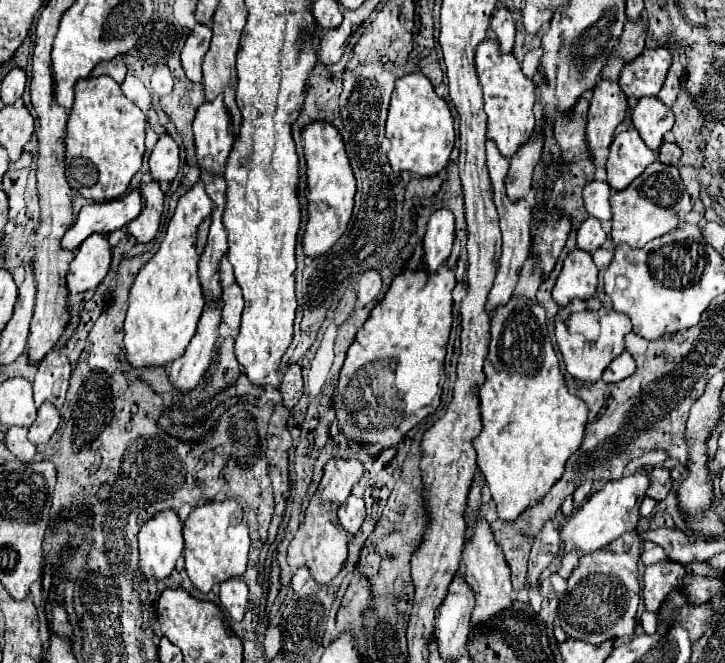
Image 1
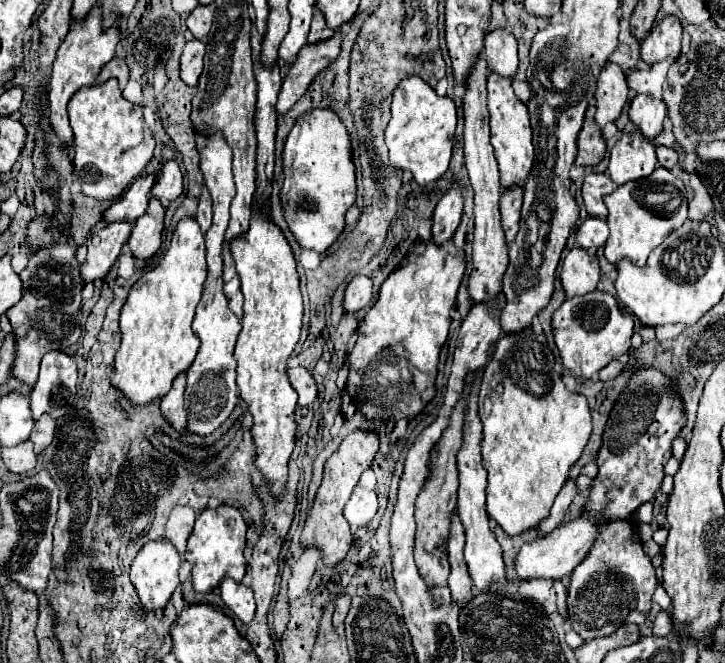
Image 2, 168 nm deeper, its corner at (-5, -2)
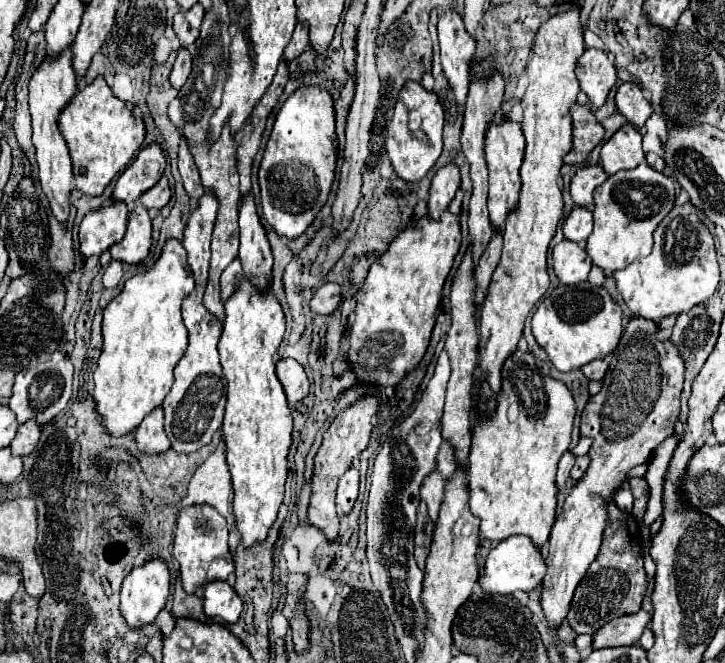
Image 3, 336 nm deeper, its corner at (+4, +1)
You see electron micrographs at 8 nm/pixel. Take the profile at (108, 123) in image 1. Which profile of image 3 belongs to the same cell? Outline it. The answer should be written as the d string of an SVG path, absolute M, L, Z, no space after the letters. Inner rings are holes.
M96 77L92 85L80 89L64 107L58 119L60 133L72 155L76 189L86 195L102 195L106 185L122 173L144 143L144 123L132 113L132 105L120 101L106 85L104 77Z

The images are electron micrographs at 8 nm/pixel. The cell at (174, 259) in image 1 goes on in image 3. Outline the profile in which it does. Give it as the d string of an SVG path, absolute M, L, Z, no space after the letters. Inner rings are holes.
M168 239L154 267L140 277L130 277L120 295L104 309L104 345L94 371L96 387L92 397L110 435L118 437L134 431L170 391L174 367L188 347L188 331L180 309L194 287L196 281L182 241Z

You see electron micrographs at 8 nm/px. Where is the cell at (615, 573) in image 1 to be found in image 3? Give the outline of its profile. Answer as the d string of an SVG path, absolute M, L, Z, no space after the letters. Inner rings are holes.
M614 505L610 507L610 519L604 529L600 553L590 563L588 573L578 583L566 619L576 633L592 635L604 623L616 617L638 613L646 587L648 587L648 579L644 571L644 561L642 561L640 527L630 513L624 513Z

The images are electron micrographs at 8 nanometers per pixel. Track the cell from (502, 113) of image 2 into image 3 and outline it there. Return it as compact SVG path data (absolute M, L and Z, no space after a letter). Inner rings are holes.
M502 117L500 123L490 123L488 131L486 131L486 143L484 143L484 151L486 151L486 163L488 163L488 211L490 211L490 219L492 219L492 227L494 229L502 229L502 223L508 215L508 211L512 211L518 203L518 191L520 191L520 165L522 165L522 157L524 157L524 135L518 123L514 123L512 119Z

